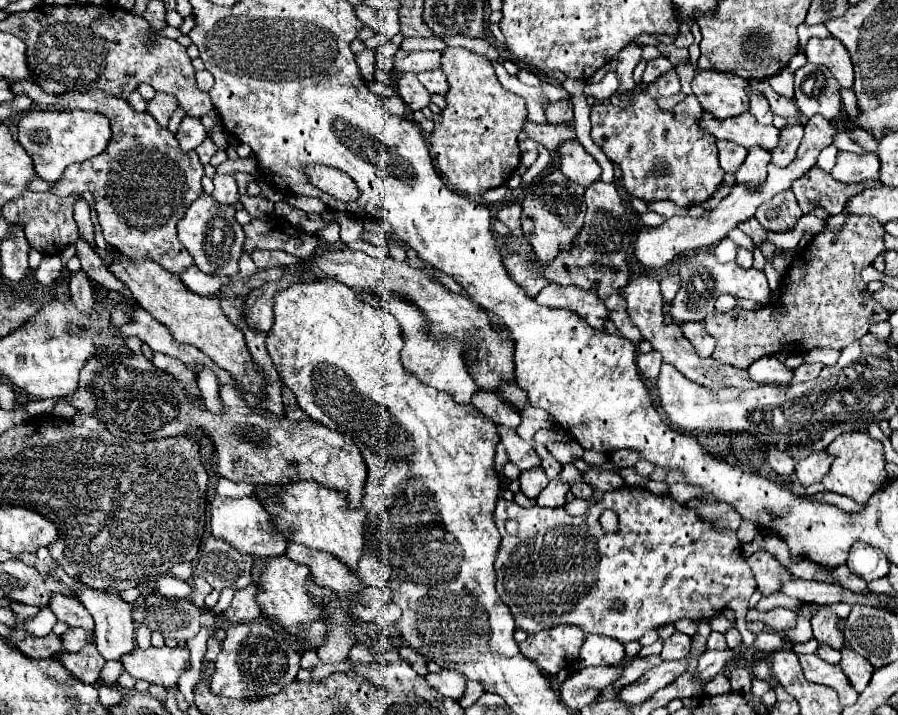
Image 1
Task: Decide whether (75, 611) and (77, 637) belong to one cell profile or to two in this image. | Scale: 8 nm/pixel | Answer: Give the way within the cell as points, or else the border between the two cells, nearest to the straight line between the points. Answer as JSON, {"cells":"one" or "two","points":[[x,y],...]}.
{"cells":"two","points":[[70,627],[86,628],[88,629],[88,631],[94,629]]}

